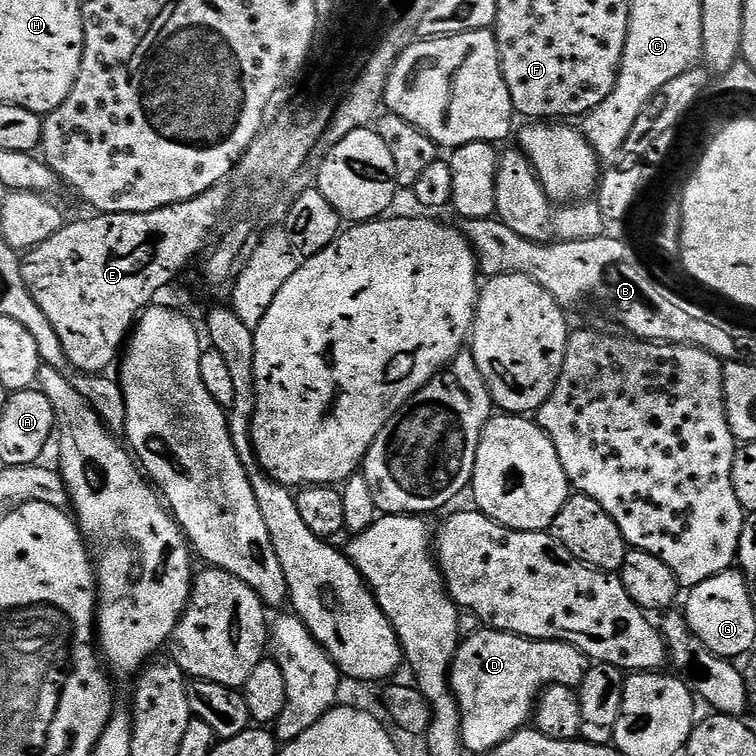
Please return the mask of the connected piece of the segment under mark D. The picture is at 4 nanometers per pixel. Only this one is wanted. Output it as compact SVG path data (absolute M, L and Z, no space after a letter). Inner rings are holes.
M481 627L480 631L463 637L452 659L452 689L462 714L462 742L469 753L486 754L497 748L525 727L533 719L534 705L540 693L552 684L579 689L586 669L588 657L577 648L557 640L531 640L525 636L515 636L509 632L499 632L496 628Z

